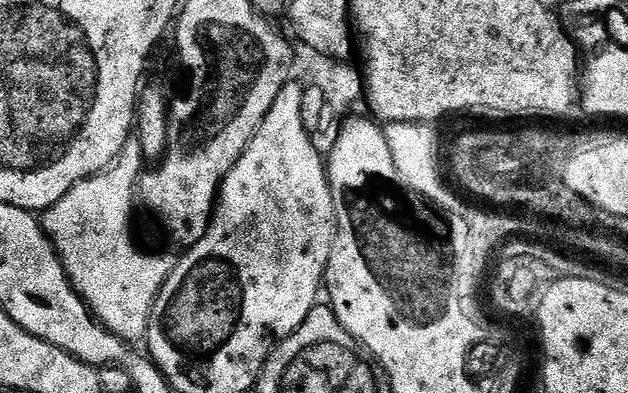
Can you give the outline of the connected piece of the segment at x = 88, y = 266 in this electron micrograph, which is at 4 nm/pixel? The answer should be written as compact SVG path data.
M133 138L111 168L78 182L42 216L44 232L64 263L72 287L88 303L92 315L125 342L147 337L156 295L174 263L171 255L165 259L137 255L129 243L128 208L137 205L137 188L145 168L144 151L139 139Z

